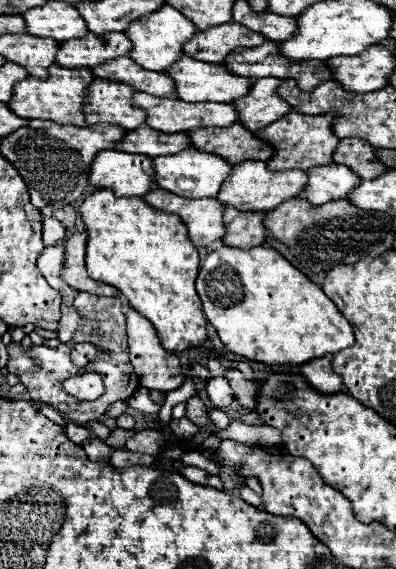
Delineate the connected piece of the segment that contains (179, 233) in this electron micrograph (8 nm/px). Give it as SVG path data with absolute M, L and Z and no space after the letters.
M97 190L81 204L89 232L87 272L97 282L115 286L155 326L167 352L183 352L207 340L207 318L195 290L199 252L187 236L185 224L175 214L149 208L143 198L117 198Z

